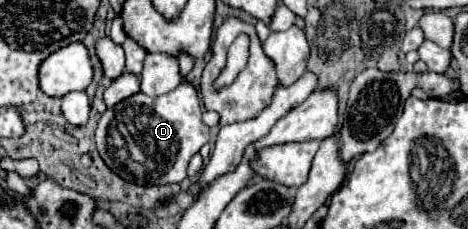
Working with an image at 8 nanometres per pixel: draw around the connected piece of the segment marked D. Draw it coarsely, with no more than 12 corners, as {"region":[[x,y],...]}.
{"region":[[193,84],[135,94],[101,116],[103,162],[175,184],[209,142]]}

